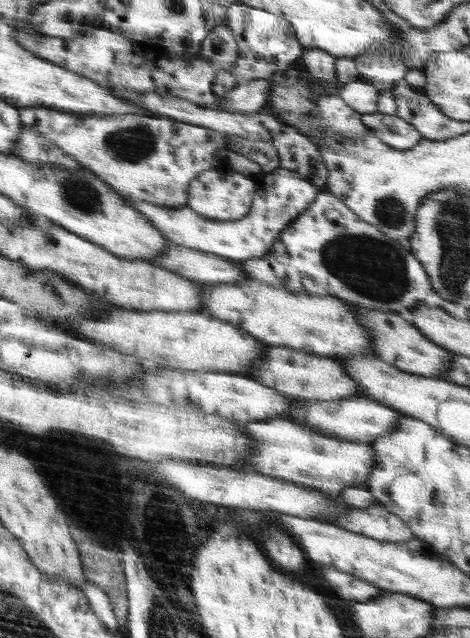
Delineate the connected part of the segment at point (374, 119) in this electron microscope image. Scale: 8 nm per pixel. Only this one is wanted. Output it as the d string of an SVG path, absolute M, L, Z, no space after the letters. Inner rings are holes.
M375 111L371 114L362 115L365 126L381 139L397 150L413 148L423 138L422 134L400 116L383 114Z

